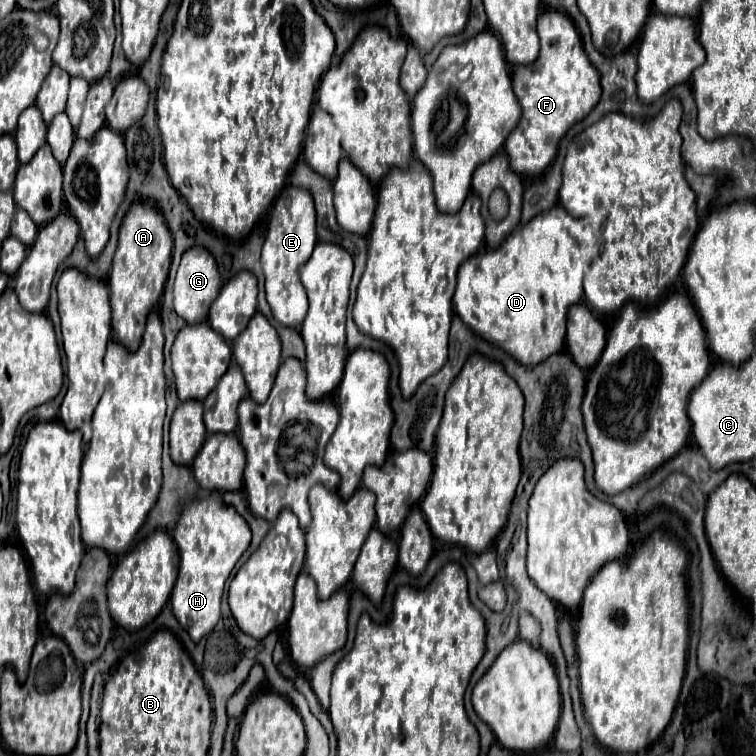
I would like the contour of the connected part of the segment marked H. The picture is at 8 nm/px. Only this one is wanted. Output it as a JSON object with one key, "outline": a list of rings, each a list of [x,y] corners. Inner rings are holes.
{"outline":[[[213,491],[209,497],[195,499],[181,511],[173,531],[173,539],[181,553],[179,577],[171,593],[173,613],[177,621],[189,631],[191,639],[199,641],[219,621],[225,581],[239,557],[249,547],[251,529],[247,521],[231,505],[225,505],[217,491]]]}

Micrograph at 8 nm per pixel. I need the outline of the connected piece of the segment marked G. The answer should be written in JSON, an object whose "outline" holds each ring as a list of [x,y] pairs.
{"outline":[[[199,245],[187,249],[181,257],[181,265],[177,269],[175,289],[173,289],[173,303],[175,303],[177,315],[183,317],[187,323],[205,321],[209,315],[209,307],[217,297],[219,289],[221,289],[221,275],[219,275],[215,257],[205,247],[199,247]]]}

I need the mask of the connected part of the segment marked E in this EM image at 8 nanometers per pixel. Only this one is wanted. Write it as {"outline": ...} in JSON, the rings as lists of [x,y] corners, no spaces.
{"outline":[[[287,185],[273,203],[269,231],[267,231],[263,253],[261,253],[261,267],[265,275],[267,301],[269,301],[275,321],[287,327],[295,327],[295,329],[301,327],[307,307],[309,307],[307,291],[299,279],[299,267],[305,265],[313,253],[313,247],[317,243],[315,227],[317,227],[315,225],[315,201],[311,199],[311,193],[299,187]]]}

